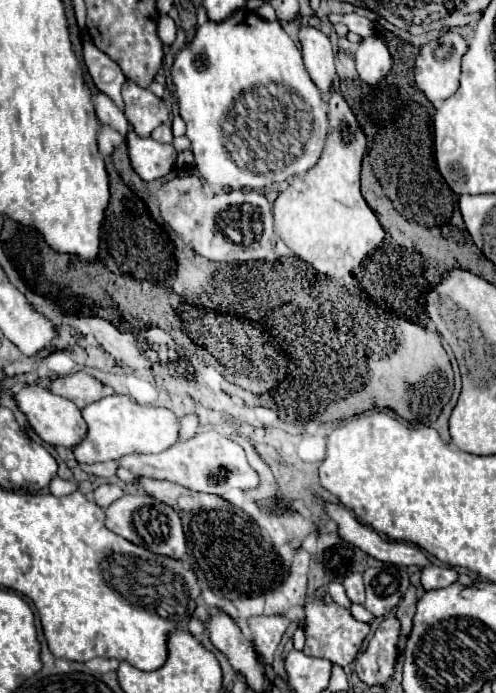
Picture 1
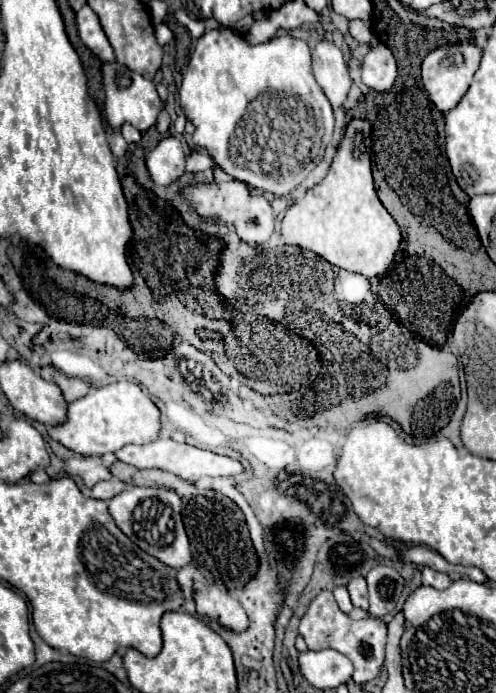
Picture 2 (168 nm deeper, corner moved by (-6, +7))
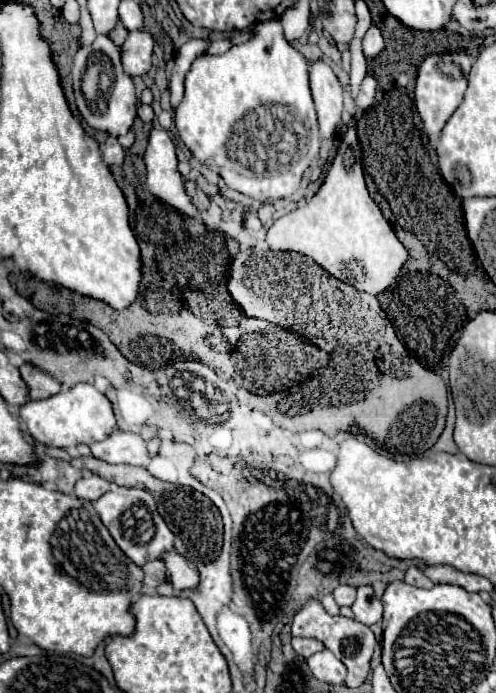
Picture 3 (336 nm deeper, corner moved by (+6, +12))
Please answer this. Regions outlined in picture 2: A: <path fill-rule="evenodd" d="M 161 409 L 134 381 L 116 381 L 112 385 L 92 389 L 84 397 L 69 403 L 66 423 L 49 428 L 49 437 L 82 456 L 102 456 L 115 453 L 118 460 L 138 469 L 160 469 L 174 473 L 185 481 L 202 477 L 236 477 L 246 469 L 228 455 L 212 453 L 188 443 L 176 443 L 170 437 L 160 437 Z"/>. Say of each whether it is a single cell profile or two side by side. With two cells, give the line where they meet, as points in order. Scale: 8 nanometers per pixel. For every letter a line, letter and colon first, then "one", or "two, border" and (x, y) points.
A: two, border (157, 440), (145, 443), (128, 443), (114, 452)

